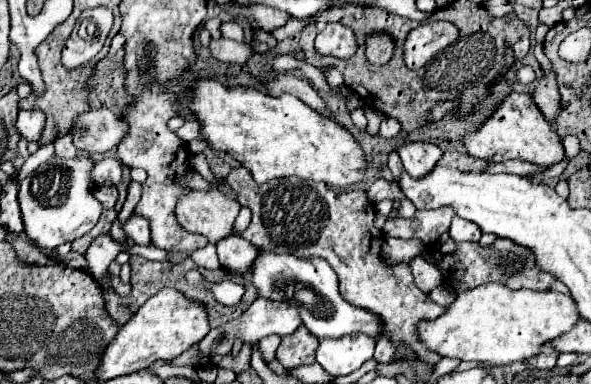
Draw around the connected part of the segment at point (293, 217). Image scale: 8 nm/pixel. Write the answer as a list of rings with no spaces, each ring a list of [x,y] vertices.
[[[242,166],[234,168],[222,184],[234,190],[240,206],[252,210],[252,222],[244,230],[246,238],[256,248],[270,248],[278,254],[294,256],[320,256],[338,276],[338,288],[342,298],[356,306],[376,314],[382,320],[382,334],[378,346],[408,344],[408,348],[424,362],[438,364],[440,356],[428,350],[418,340],[418,322],[436,320],[446,312],[424,294],[412,278],[408,264],[398,264],[386,270],[386,264],[378,260],[380,232],[374,230],[374,204],[368,202],[364,190],[334,190],[324,182],[310,182],[294,178],[280,178],[268,184],[256,184],[250,172]]]

